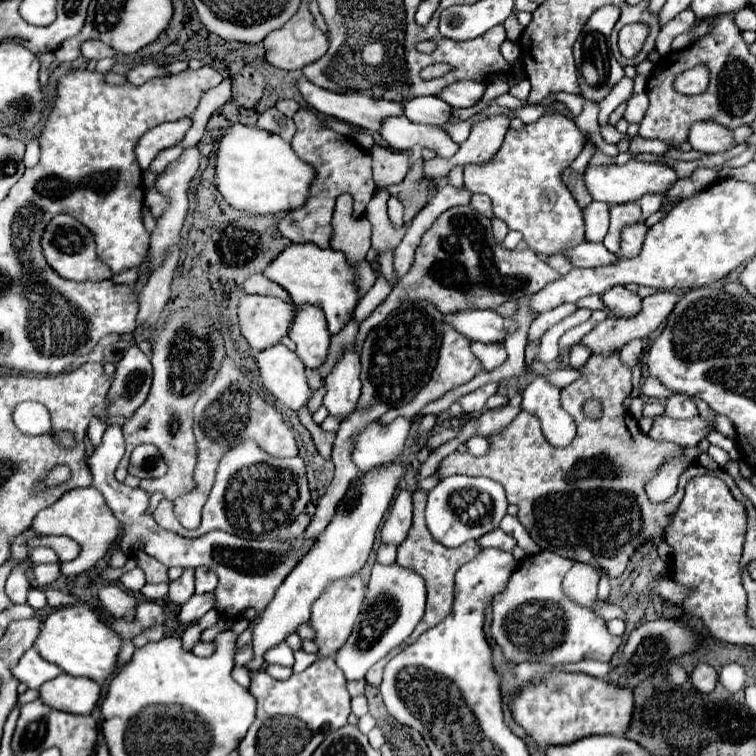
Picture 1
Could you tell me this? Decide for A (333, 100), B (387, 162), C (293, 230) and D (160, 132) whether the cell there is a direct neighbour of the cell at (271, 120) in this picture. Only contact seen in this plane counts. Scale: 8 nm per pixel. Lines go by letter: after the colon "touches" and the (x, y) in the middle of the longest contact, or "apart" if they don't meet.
A: apart
B: apart
C: touches (295, 131)
D: apart

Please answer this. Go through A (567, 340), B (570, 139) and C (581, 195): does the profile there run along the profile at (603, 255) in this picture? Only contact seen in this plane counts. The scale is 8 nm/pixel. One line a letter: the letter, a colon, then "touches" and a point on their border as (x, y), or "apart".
A: apart
B: touches (574, 246)
C: apart

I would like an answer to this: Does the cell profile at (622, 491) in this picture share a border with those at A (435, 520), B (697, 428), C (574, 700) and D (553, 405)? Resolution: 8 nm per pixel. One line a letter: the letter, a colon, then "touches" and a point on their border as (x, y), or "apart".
A: touches (482, 476)
B: touches (665, 440)
C: apart
D: touches (541, 427)

